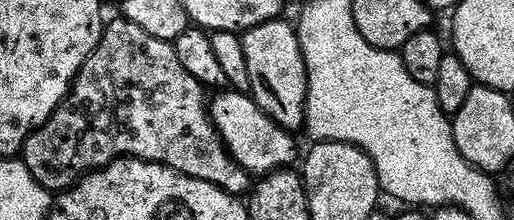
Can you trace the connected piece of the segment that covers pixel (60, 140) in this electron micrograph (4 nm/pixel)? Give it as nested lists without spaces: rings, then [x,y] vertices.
[[[118,18],[104,25],[101,37],[91,54],[79,66],[77,77],[69,87],[69,93],[59,106],[36,130],[29,133],[21,148],[19,159],[31,170],[31,174],[50,193],[60,194],[73,187],[79,174],[92,172],[116,160],[118,156],[133,156],[137,160],[150,160],[165,164],[171,170],[181,172],[203,182],[211,182],[238,198],[244,197],[251,188],[251,176],[235,158],[215,130],[207,107],[207,89],[183,66],[179,66],[179,54],[172,43],[147,34],[135,22]]]

